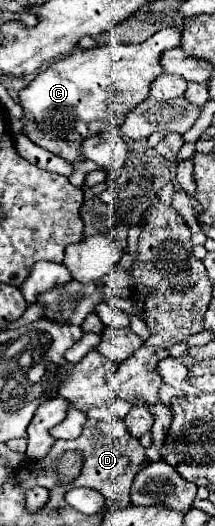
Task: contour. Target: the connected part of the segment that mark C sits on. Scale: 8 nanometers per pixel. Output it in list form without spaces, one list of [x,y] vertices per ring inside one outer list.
[[[169,28],[169,30],[159,30],[157,34],[149,36],[141,44],[107,44],[91,50],[77,50],[69,54],[65,60],[57,60],[41,72],[27,88],[21,90],[21,106],[25,110],[25,128],[23,134],[37,146],[49,150],[55,156],[61,156],[68,162],[83,160],[83,154],[79,152],[81,138],[87,138],[91,134],[99,134],[103,130],[111,130],[115,124],[121,122],[121,118],[133,110],[139,102],[143,102],[149,96],[149,86],[151,82],[163,72],[159,58],[165,50],[181,46],[181,30]]]

